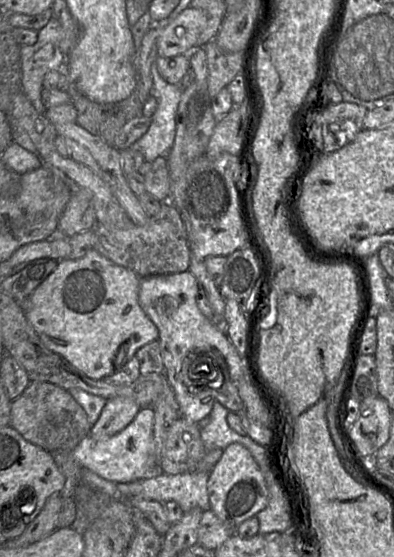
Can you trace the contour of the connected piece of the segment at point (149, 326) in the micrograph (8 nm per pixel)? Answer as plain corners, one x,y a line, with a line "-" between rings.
88,250
86,254
79,259
65,259
59,262
57,268
35,288
28,297
20,299
25,316
33,327
42,343
52,352
61,356
72,367
85,374
93,380
105,379
108,376
118,372
135,356
136,352
143,346
158,340
159,332
154,323
145,314
139,304
138,294
141,277
133,271
119,266
95,250

